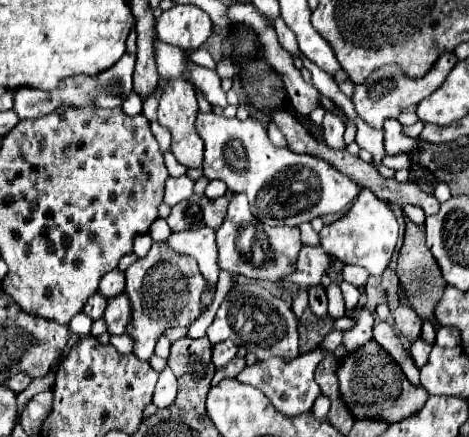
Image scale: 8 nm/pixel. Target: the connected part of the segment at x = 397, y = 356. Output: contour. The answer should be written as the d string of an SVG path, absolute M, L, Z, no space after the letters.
M381 321L381 323L377 323L375 329L373 329L373 337L375 337L375 341L403 367L407 379L411 379L411 383L415 383L415 385L421 385L421 383L419 383L419 367L415 365L413 357L411 357L411 355L407 353L407 349L403 347L403 339L401 339L401 335L397 333L397 329L395 329L393 325Z

